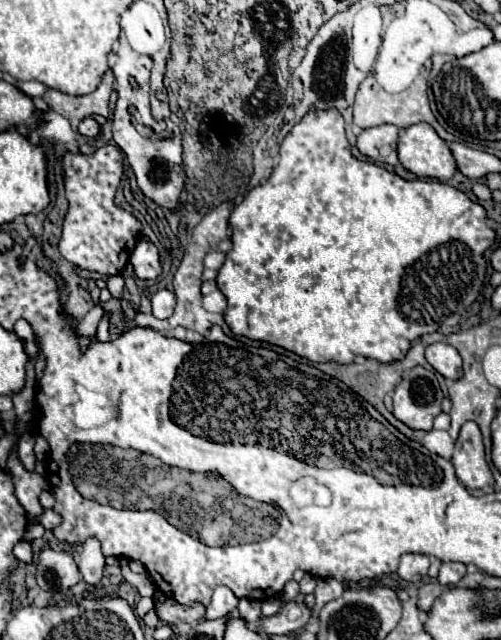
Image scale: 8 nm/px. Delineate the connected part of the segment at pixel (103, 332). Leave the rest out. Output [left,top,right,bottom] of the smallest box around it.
[95,314,110,342]

